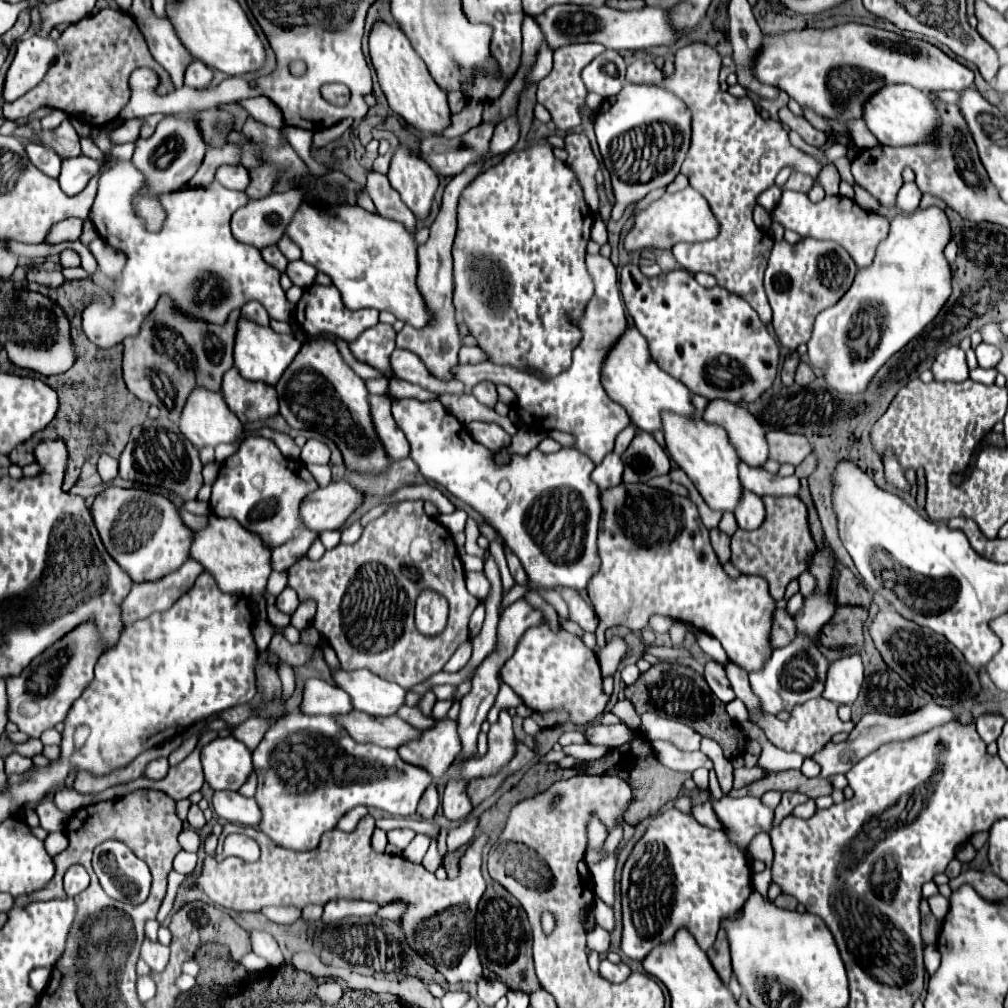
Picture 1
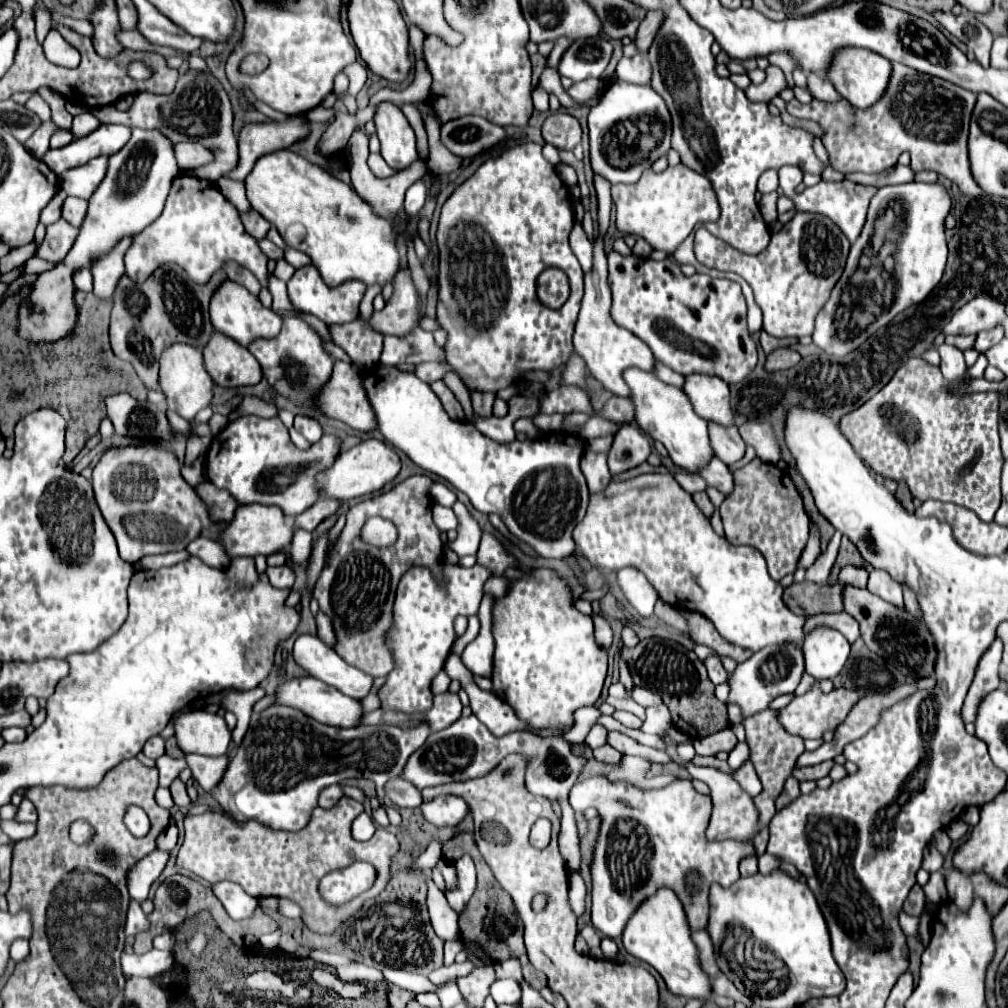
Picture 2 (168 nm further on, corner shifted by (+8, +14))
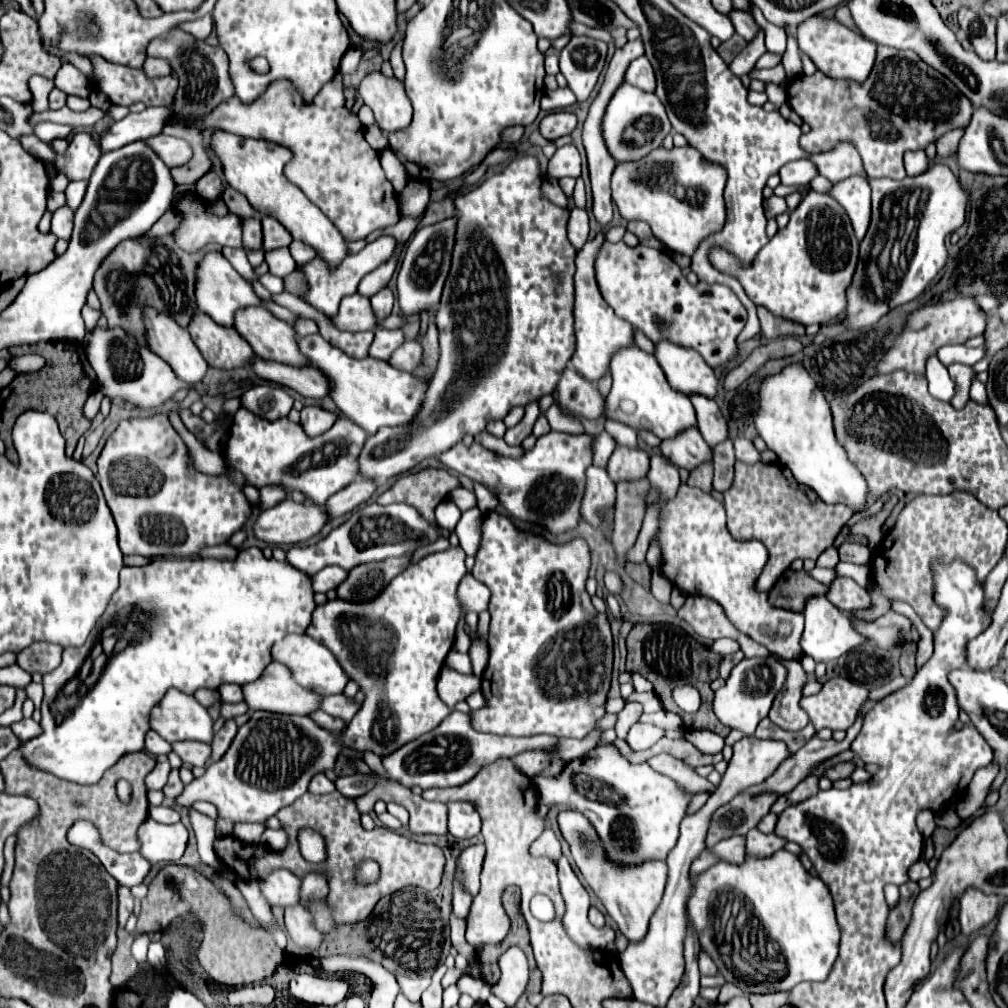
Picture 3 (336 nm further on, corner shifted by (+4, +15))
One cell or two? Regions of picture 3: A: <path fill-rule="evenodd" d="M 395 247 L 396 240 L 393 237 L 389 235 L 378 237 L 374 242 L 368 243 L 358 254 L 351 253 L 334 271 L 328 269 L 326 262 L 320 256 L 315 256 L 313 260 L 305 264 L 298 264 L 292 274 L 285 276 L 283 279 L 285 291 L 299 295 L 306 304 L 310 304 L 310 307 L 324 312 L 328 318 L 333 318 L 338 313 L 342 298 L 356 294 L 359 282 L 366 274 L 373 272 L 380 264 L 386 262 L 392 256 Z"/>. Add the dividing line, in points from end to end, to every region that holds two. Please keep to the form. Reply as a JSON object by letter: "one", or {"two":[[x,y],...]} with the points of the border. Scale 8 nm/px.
{"A":{"two":[[297,268],[302,277],[302,290],[298,294]]}}

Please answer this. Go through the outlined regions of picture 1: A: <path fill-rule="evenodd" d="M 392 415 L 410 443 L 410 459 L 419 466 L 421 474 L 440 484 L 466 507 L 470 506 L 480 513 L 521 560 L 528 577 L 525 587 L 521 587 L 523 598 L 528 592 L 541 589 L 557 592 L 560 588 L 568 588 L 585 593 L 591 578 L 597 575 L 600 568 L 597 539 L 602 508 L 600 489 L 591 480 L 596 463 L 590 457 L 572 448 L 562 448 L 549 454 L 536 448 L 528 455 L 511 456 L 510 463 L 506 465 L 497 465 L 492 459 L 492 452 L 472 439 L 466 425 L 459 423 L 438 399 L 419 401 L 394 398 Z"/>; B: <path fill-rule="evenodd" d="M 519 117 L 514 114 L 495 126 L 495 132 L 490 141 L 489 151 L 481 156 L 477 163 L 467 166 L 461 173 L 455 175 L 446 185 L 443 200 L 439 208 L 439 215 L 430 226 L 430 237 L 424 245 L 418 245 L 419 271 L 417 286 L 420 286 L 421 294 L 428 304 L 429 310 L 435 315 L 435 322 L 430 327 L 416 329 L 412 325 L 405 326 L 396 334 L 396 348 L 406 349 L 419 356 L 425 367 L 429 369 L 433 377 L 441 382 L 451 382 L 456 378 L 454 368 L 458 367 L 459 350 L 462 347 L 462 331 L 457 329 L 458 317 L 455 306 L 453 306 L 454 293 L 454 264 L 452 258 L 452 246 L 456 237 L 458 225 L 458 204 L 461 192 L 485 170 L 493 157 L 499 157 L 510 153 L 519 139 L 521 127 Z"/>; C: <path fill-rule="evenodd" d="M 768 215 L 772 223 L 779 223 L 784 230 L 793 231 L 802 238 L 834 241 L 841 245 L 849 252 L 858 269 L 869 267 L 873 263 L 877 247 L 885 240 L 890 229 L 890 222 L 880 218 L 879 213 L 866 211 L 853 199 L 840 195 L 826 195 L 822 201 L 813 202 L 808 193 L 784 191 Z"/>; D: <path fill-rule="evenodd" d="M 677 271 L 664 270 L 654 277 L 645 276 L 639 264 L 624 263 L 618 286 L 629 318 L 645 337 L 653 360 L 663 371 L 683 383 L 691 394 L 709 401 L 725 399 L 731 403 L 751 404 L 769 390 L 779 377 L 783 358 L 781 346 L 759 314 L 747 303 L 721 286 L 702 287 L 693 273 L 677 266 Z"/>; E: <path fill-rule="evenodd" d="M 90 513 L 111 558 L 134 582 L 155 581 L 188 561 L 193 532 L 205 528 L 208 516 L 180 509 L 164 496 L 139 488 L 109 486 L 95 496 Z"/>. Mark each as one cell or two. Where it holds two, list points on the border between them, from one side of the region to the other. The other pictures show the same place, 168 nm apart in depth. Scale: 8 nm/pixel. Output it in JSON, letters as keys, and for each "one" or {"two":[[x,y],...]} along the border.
{"A":"one","B":"one","C":"one","D":"one","E":{"two":[[179,509],[180,520],[193,531]]}}

